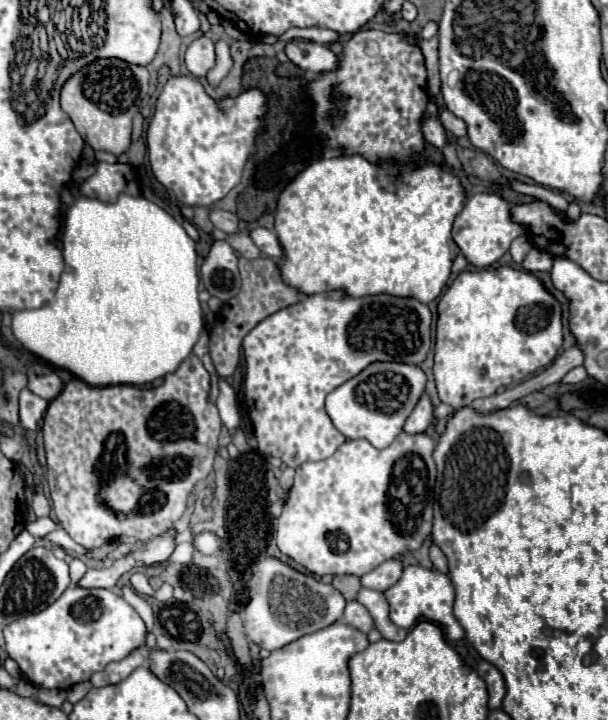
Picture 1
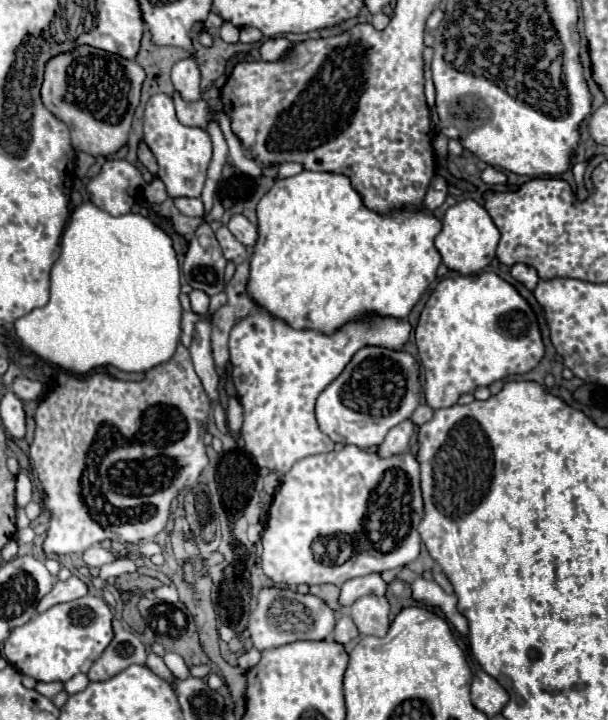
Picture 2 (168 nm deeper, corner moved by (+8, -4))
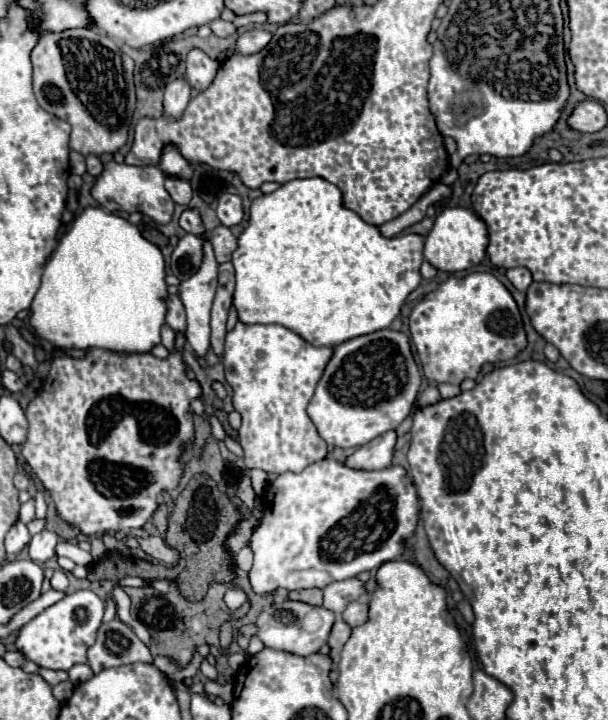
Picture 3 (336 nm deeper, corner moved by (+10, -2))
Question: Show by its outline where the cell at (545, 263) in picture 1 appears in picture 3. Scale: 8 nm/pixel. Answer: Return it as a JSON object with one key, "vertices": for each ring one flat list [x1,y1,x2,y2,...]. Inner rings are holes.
{"vertices":[[513,267,507,271,507,279,515,285,515,289,519,291,527,291,527,287,533,283,533,277,529,273,529,269,525,267]]}

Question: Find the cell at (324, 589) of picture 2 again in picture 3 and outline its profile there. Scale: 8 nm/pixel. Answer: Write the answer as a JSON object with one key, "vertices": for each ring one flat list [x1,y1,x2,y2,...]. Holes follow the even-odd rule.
{"vertices":[[301,589,301,591,293,591,289,597,309,603,309,605,323,605,323,591,321,589]]}

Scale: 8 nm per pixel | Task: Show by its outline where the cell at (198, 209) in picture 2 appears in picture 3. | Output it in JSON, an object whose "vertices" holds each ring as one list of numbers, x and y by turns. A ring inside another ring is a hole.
{"vertices":[[167,177,165,179,165,189,167,189,167,193,171,195,171,199,177,205,185,205,187,207,191,203,191,199,193,199,193,191,191,191,191,185,187,181]]}

